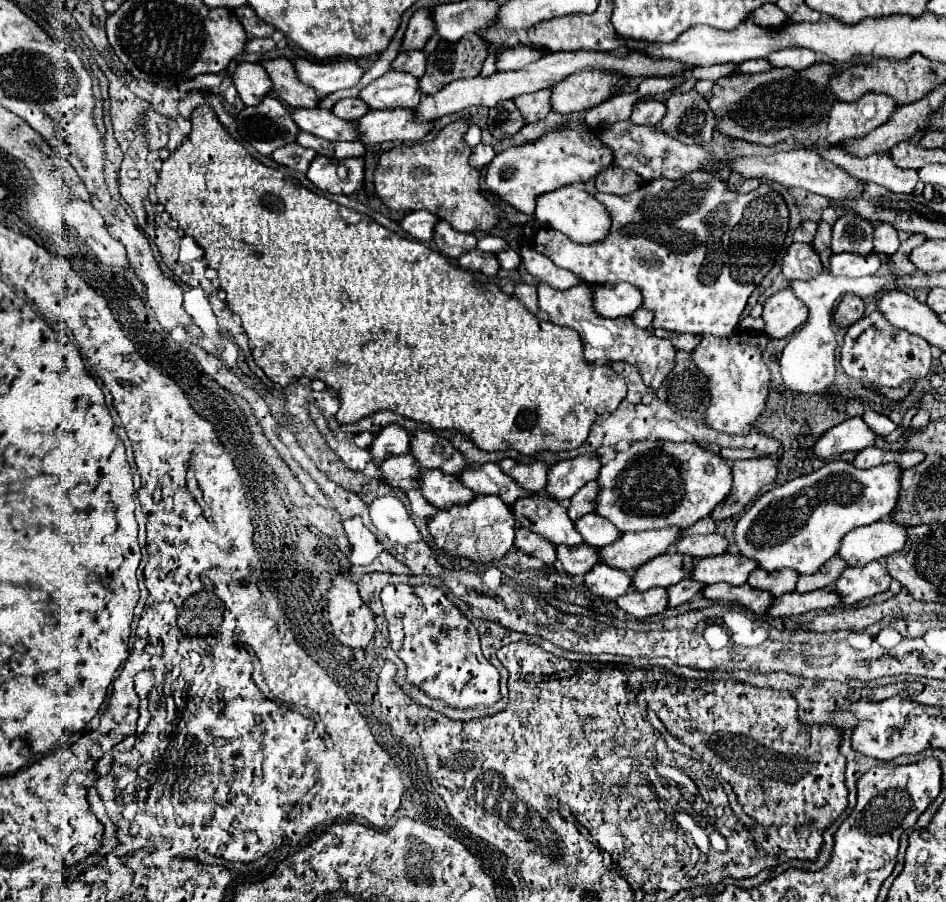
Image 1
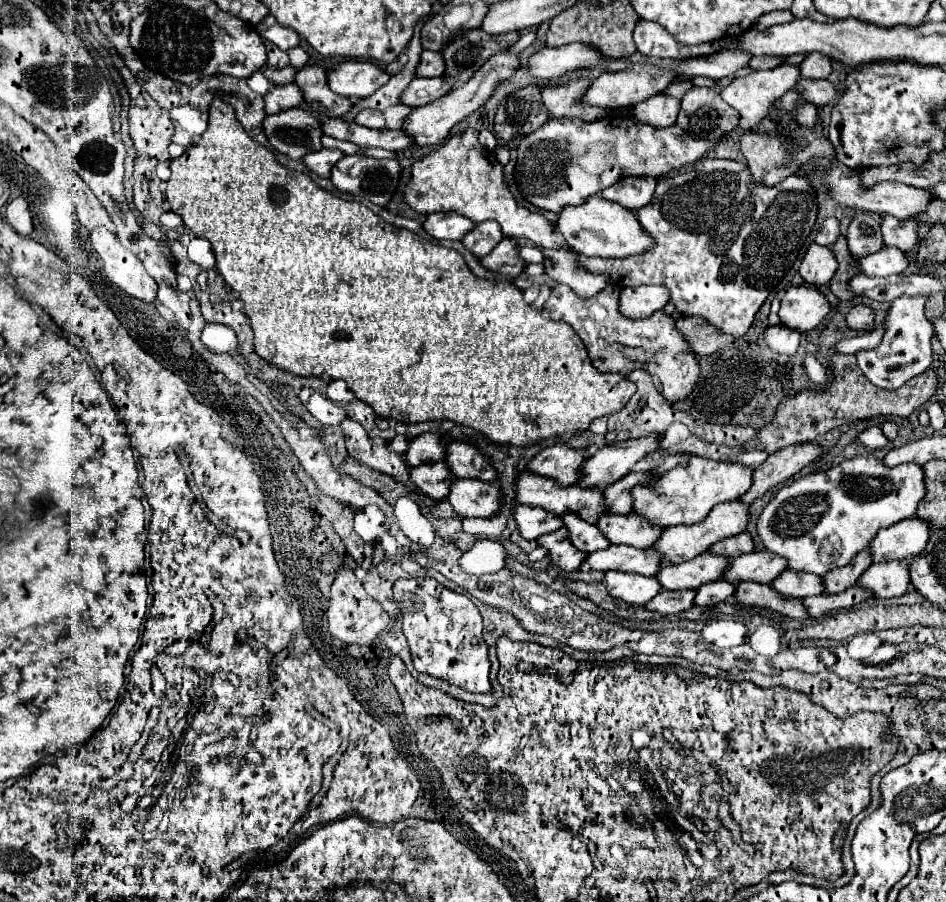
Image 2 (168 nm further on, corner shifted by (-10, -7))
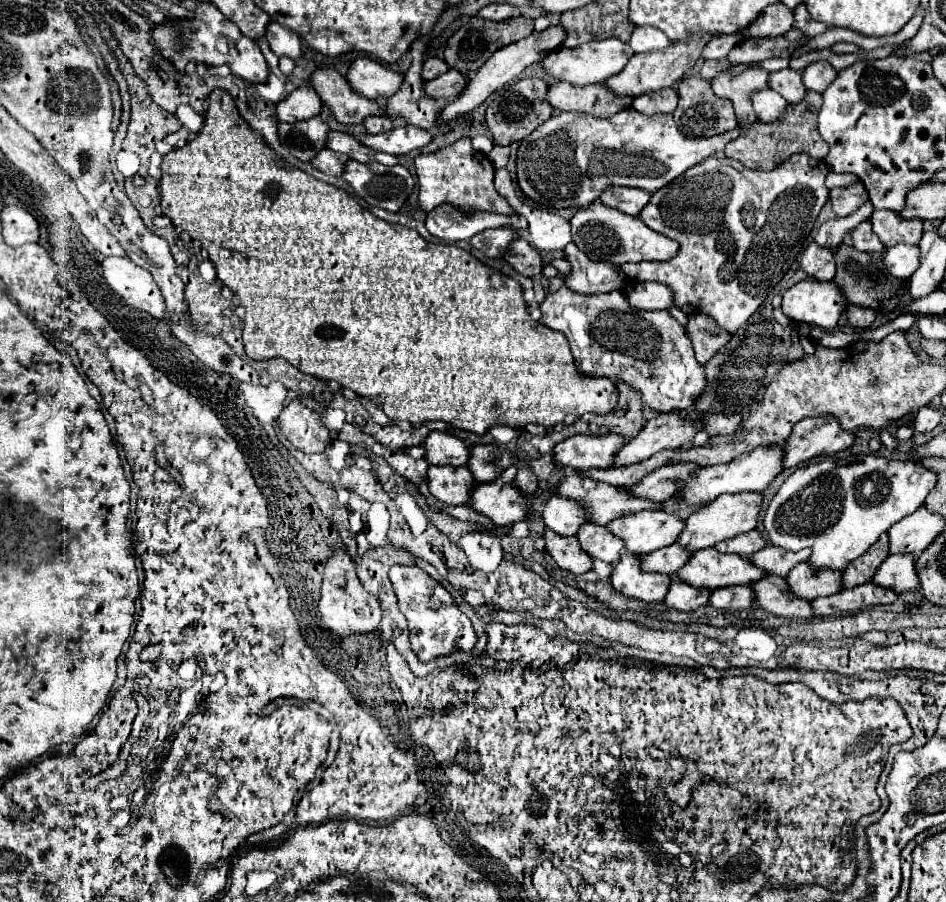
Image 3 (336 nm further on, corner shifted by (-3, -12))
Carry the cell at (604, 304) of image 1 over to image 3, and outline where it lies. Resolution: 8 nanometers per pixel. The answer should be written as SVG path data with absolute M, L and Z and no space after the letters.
M657 281L647 283L631 283L633 287L627 291L629 303L635 309L671 309L673 307L673 291Z

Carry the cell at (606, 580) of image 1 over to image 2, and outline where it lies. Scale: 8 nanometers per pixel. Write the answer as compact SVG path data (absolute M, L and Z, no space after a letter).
M606 572L604 580L608 594L630 606L644 606L660 592L660 584L654 576L646 578L634 572Z

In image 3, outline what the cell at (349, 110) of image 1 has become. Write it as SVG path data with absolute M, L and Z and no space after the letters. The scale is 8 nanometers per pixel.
M367 117L365 119L365 129L367 129L367 133L383 133L383 131L391 131L395 125L393 125L393 121L389 119L389 117Z

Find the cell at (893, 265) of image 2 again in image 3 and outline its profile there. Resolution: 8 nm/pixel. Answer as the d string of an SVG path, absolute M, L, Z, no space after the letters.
M899 243L899 245L889 247L885 251L883 263L885 263L885 267L889 269L889 273L893 277L909 279L917 271L917 267L921 263L921 249L919 249L919 245Z

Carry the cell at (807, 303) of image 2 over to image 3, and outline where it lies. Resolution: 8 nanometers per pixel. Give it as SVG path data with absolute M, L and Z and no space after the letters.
M805 279L783 295L783 311L797 323L833 329L847 309L847 299L833 281Z

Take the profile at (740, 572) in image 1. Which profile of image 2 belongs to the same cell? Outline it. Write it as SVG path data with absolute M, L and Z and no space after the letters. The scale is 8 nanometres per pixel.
M754 552L744 554L740 558L734 558L726 572L724 580L730 584L736 582L758 582L758 584L770 584L788 564L780 560L780 556L772 556L770 552Z

